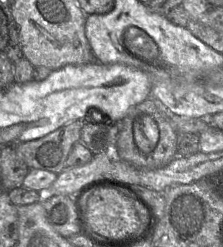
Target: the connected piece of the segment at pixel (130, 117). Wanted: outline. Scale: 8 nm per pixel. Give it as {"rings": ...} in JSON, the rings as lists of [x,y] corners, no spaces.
{"rings":[[[149,97],[132,107],[118,123],[115,148],[118,157],[129,164],[146,169],[161,168],[178,156],[177,132],[158,109],[157,102]]]}

